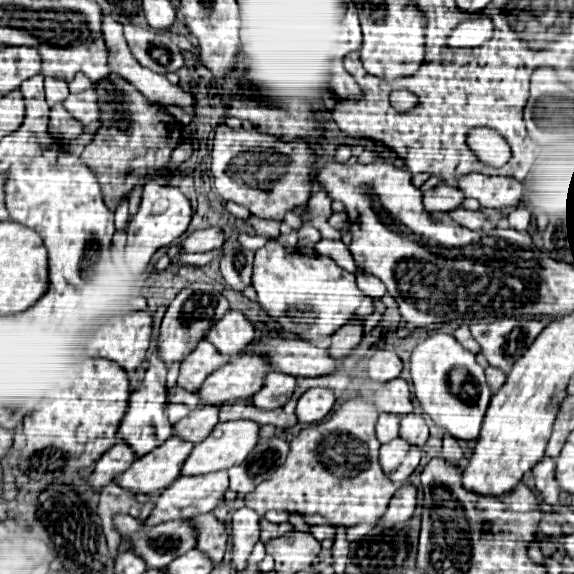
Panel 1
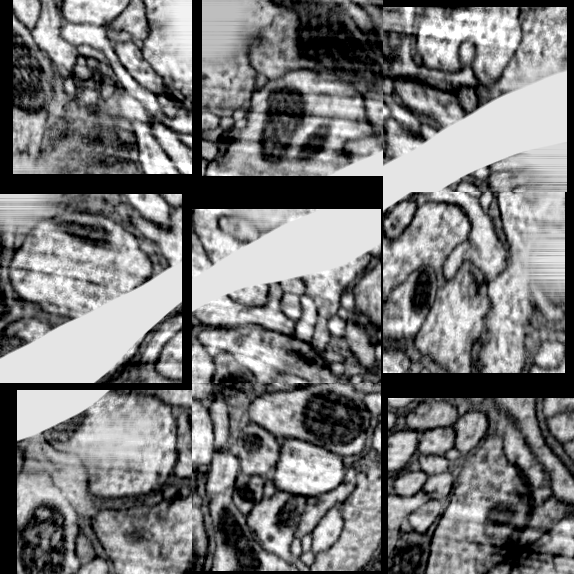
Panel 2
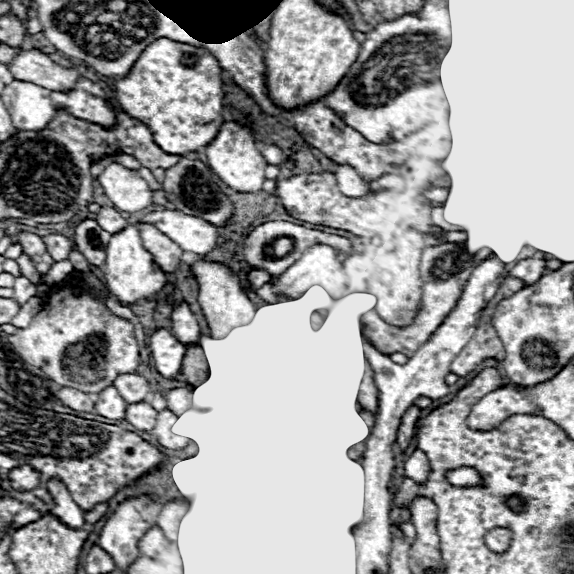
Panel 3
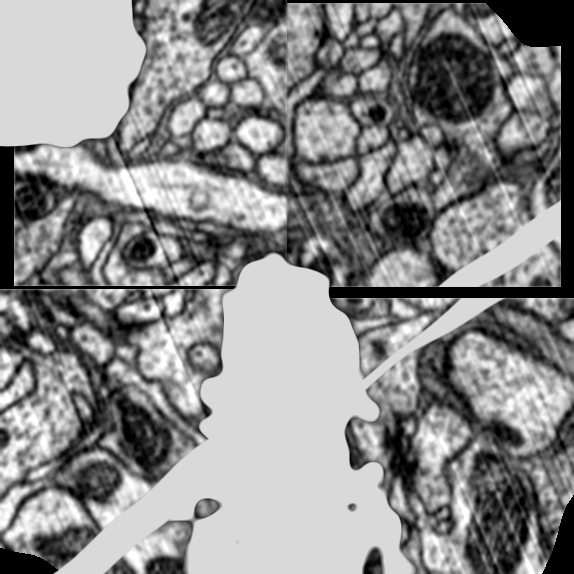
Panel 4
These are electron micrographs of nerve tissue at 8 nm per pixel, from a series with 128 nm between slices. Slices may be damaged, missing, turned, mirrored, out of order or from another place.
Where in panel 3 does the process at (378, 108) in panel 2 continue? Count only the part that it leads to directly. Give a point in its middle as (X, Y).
(407, 428)

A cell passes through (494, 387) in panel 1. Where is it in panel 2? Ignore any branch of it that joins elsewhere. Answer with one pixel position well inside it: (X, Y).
(567, 426)

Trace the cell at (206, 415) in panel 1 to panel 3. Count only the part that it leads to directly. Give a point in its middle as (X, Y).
(166, 254)

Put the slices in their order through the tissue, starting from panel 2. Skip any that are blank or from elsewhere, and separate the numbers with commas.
2, 4, 3, 1

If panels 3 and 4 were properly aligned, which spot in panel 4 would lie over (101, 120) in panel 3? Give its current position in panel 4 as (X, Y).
(487, 158)

